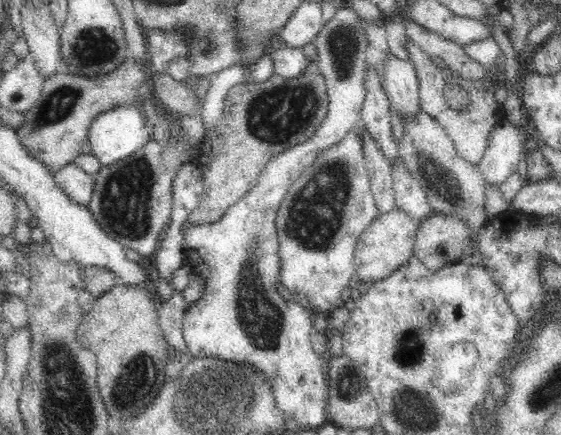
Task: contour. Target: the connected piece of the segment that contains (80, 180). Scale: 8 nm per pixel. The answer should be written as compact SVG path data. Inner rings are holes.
M68 163L54 176L58 188L74 203L89 207L95 189L95 177L75 165Z

